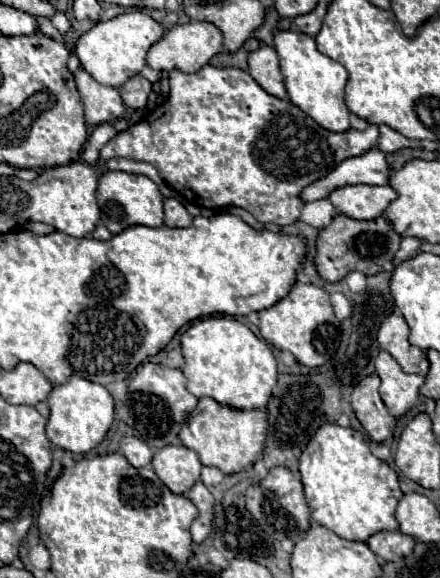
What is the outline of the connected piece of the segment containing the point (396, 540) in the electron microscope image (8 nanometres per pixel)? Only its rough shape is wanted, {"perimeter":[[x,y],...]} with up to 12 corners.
{"perimeter":[[378,532],[368,538],[372,552],[384,560],[412,554],[414,538]]}

